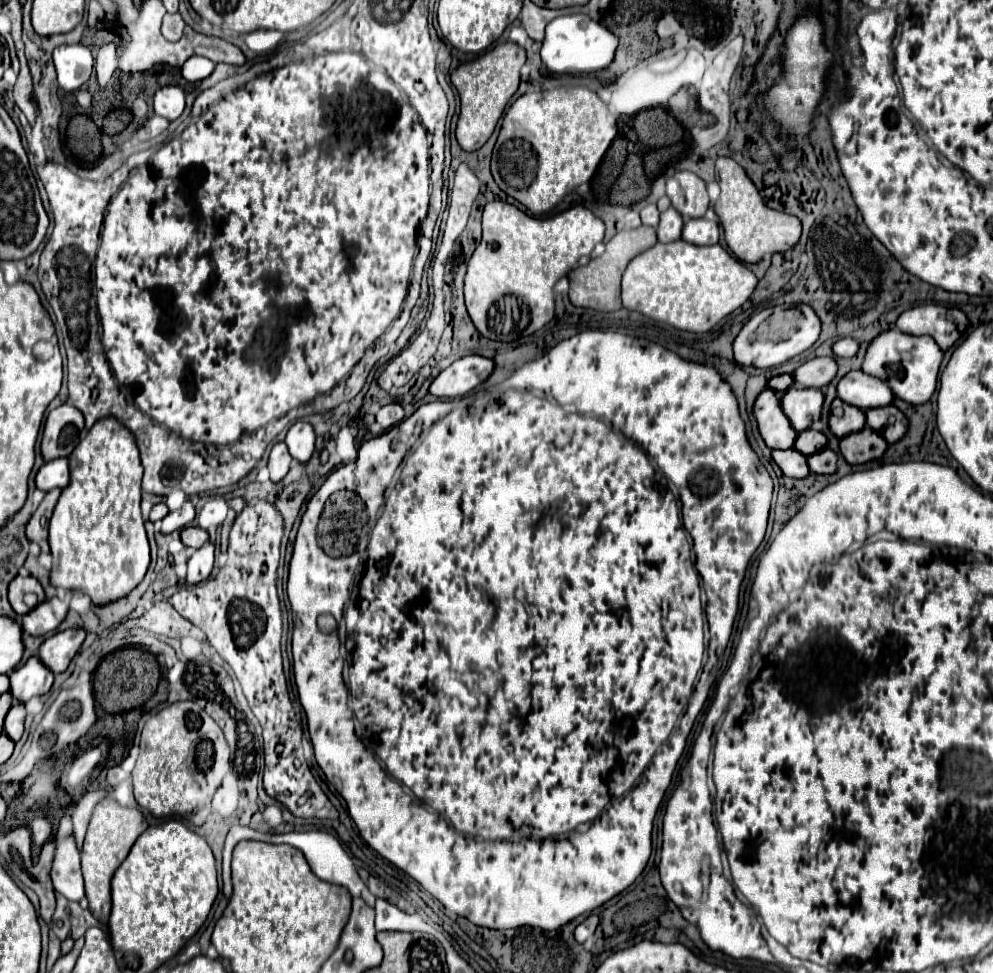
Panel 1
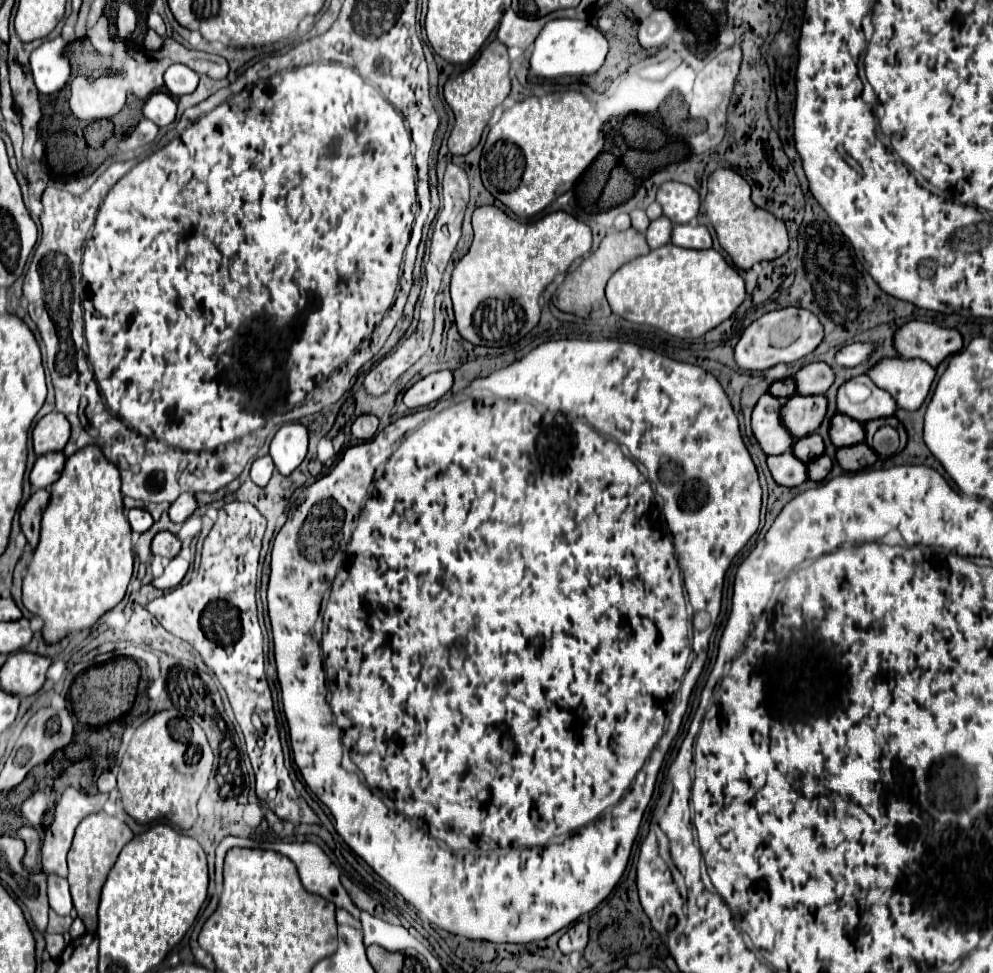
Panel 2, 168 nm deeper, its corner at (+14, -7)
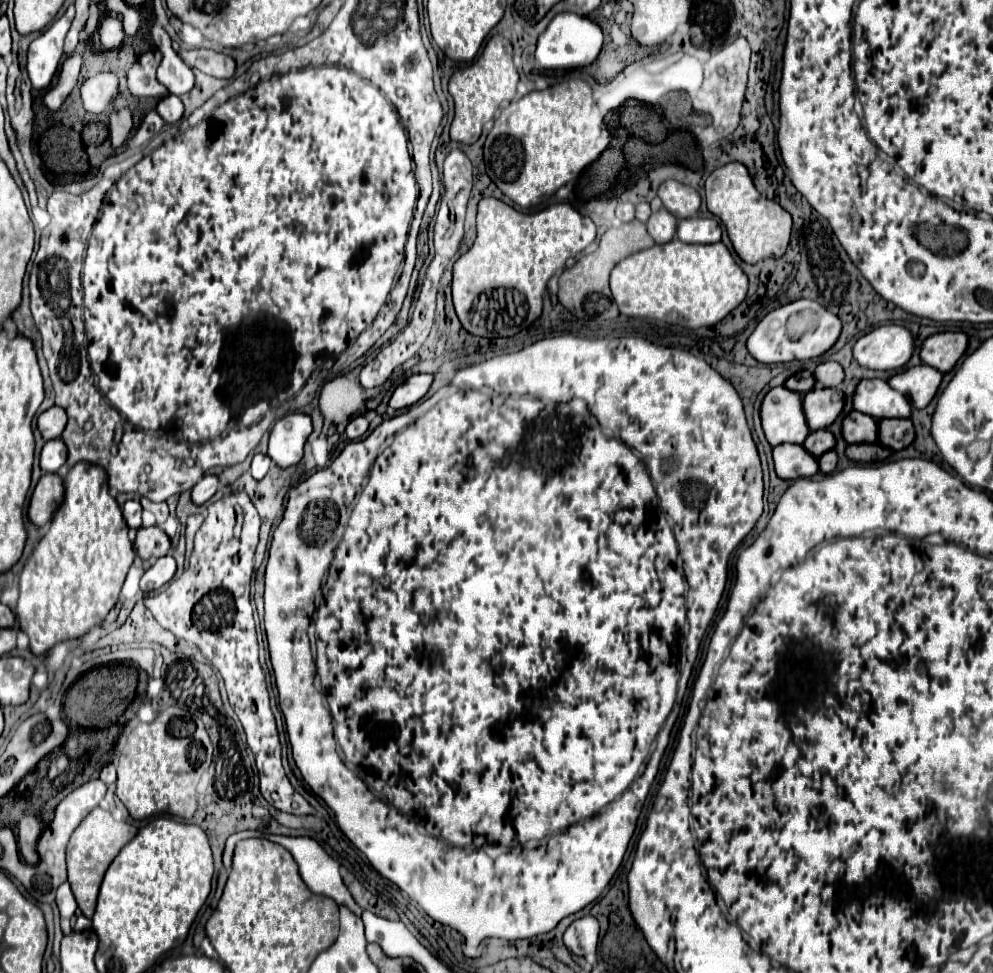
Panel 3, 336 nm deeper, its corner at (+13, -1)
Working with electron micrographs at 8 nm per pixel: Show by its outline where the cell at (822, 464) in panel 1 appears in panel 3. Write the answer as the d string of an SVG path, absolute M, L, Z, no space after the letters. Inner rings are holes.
M829 450L829 452L825 452L825 454L819 458L819 468L821 468L823 474L833 472L835 466L837 466L837 452L835 452L835 450Z

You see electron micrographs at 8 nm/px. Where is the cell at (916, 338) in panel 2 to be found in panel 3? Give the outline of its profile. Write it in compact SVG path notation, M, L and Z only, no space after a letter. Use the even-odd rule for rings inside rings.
M941 332L925 340L925 344L921 346L921 360L923 364L947 374L953 370L953 366L957 364L965 350L967 350L965 332Z

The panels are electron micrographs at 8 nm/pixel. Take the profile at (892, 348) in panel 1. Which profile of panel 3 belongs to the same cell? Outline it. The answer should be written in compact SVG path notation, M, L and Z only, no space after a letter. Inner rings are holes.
M925 364L909 368L889 380L891 388L899 390L915 408L925 408L937 394L943 374Z

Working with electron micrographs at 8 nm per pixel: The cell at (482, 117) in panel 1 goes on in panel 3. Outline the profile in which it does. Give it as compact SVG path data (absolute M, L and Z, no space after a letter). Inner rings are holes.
M495 34L487 40L483 54L467 68L457 70L449 80L449 94L455 100L455 118L451 122L451 140L473 144L479 140L483 124L489 122L503 100L513 100L517 94L519 74L513 66L513 46L507 38Z

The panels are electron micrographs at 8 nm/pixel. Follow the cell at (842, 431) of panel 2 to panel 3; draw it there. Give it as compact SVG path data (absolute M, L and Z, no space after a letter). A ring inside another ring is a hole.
M853 410L843 420L843 438L847 440L847 444L877 442L877 420Z

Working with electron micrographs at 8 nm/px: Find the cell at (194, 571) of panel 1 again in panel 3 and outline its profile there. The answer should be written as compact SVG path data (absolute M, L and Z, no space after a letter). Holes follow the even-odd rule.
M171 554L163 556L163 558L157 558L153 562L153 566L149 570L145 570L139 586L143 592L153 592L153 590L159 590L161 586L165 586L175 574L175 560Z

